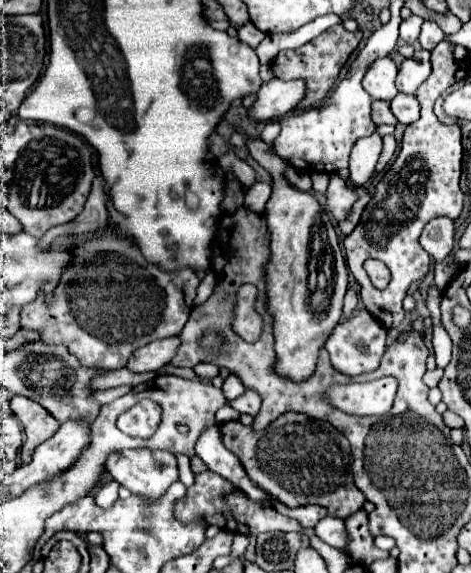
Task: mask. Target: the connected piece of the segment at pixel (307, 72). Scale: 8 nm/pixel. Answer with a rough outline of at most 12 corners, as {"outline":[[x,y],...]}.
{"outline":[[342,23],[310,45],[278,53],[278,79],[306,81],[296,109],[326,99],[362,41]]}

